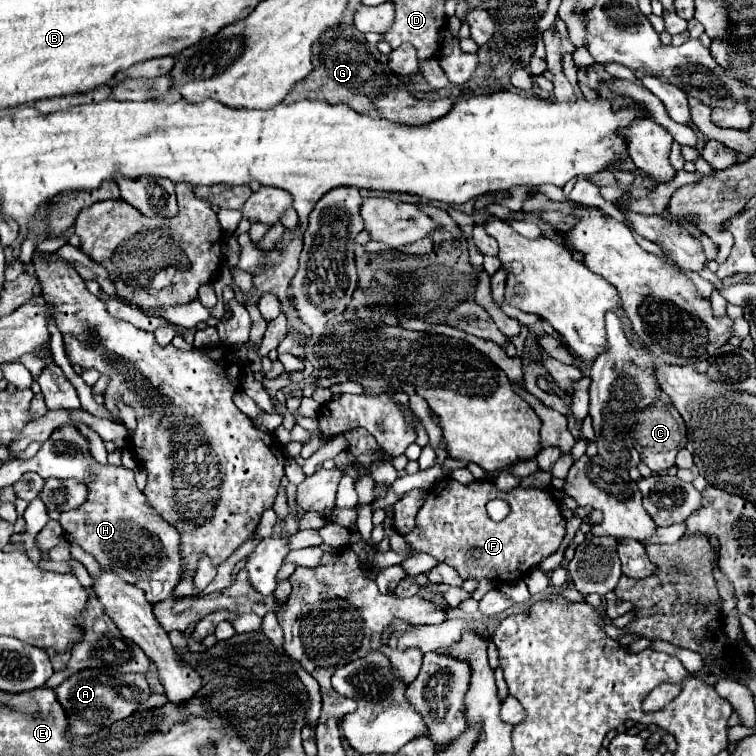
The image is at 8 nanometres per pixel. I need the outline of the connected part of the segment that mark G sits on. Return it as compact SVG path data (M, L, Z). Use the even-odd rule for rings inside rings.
M332 28L324 32L316 48L312 48L312 74L300 80L282 102L290 104L308 98L328 104L346 104L352 106L358 114L366 114L370 118L384 116L390 122L400 122L408 126L430 124L452 110L454 102L450 98L418 98L416 94L408 92L408 88L402 82L398 86L398 76L388 74L386 58L380 56L380 52L370 44L364 44L358 50L358 38L364 38L364 34L356 28Z

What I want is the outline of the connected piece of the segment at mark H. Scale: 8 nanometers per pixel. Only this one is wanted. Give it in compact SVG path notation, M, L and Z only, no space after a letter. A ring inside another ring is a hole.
M96 464L96 478L88 486L88 500L84 506L62 512L60 524L66 532L72 534L72 538L90 552L100 564L112 564L122 576L122 580L136 584L146 592L146 598L150 604L156 604L172 594L176 584L180 582L182 574L186 572L186 562L180 554L180 536L172 524L168 524L164 518L158 516L158 512L146 502L146 496L136 488L134 472L124 466L102 466Z

